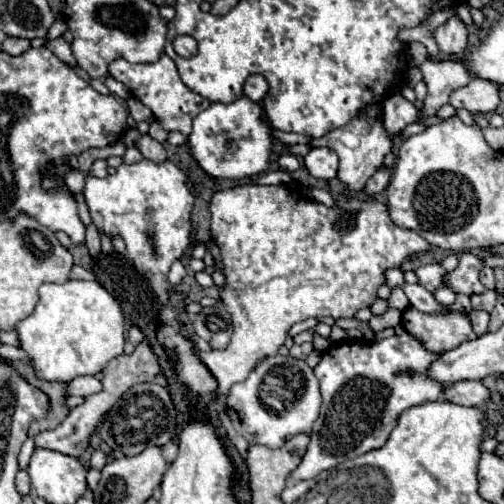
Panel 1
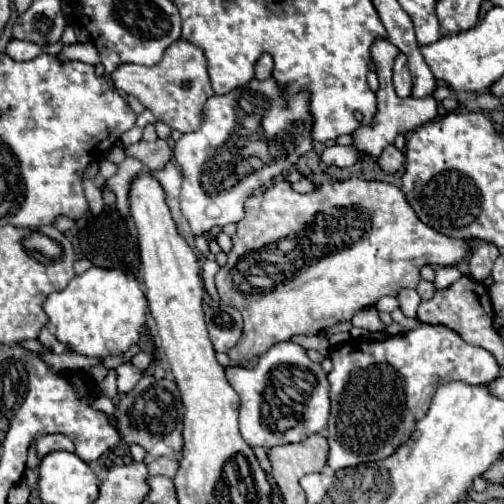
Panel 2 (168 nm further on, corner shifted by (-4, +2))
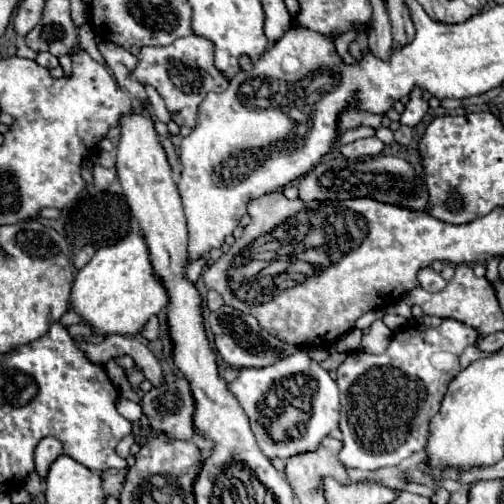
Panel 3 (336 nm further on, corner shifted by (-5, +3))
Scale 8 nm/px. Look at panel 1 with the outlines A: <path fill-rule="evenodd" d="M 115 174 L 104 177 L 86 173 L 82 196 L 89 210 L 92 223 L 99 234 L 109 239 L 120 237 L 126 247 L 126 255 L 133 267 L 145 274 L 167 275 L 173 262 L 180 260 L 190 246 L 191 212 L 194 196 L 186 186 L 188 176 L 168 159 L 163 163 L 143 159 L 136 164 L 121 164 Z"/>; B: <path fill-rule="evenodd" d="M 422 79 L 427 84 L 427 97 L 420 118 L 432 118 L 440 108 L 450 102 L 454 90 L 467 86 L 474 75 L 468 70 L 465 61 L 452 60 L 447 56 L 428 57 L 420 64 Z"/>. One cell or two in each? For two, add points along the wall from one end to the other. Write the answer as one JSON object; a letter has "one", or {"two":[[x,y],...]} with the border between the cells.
{"A":"one","B":"one"}

